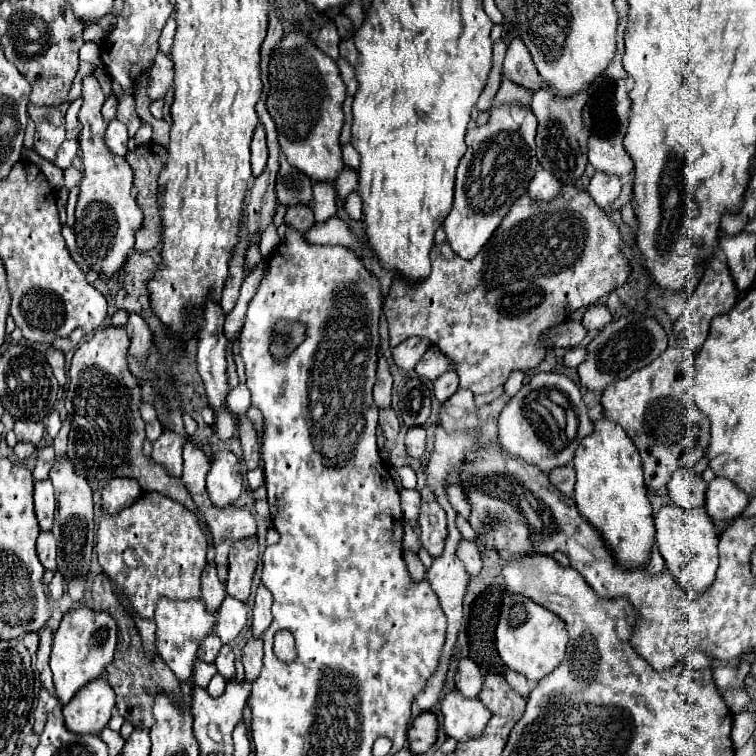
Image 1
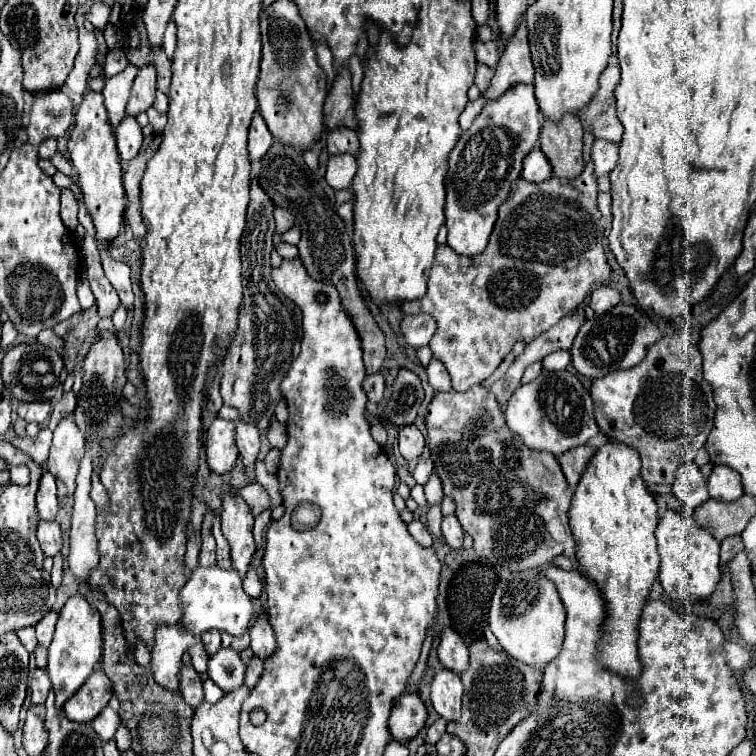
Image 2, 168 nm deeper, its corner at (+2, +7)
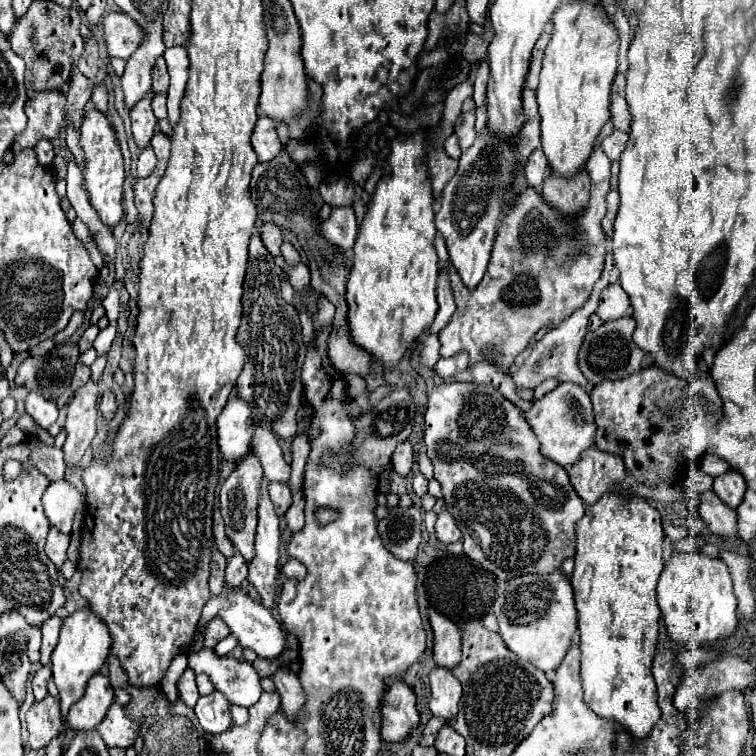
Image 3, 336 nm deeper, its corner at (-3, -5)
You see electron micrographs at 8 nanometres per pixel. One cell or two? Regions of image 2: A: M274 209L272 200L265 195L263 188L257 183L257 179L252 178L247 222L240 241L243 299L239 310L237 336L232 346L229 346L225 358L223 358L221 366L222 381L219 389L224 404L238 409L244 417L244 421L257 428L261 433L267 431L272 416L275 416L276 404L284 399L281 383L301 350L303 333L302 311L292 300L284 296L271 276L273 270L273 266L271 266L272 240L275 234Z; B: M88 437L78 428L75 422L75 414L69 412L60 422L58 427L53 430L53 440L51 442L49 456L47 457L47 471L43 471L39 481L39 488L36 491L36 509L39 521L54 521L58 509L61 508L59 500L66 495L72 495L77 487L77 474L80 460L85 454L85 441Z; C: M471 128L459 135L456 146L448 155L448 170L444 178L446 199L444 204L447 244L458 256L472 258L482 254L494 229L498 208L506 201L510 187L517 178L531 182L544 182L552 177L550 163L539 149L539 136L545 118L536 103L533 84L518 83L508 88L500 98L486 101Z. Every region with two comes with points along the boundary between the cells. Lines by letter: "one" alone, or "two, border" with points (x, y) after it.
A: one
B: two, border (47, 471), (53, 475), (56, 484), (56, 495), (59, 499)
C: two, border (537, 145), (523, 158), (521, 176)

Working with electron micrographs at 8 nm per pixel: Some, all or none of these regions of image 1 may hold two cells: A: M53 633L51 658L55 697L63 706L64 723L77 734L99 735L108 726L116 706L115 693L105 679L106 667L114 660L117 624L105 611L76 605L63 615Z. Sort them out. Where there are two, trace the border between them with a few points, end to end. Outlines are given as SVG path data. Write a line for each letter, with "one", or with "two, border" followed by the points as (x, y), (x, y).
A: two, border (103, 677), (100, 676), (88, 682), (63, 706)

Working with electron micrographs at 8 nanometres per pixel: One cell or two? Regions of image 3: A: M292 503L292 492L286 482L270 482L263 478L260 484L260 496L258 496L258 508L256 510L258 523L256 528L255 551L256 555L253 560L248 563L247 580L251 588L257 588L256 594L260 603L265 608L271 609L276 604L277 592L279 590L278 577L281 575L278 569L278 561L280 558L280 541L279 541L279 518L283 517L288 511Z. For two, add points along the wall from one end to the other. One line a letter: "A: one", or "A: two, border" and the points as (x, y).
A: two, border (269, 481), (267, 495), (274, 512), (279, 517)

